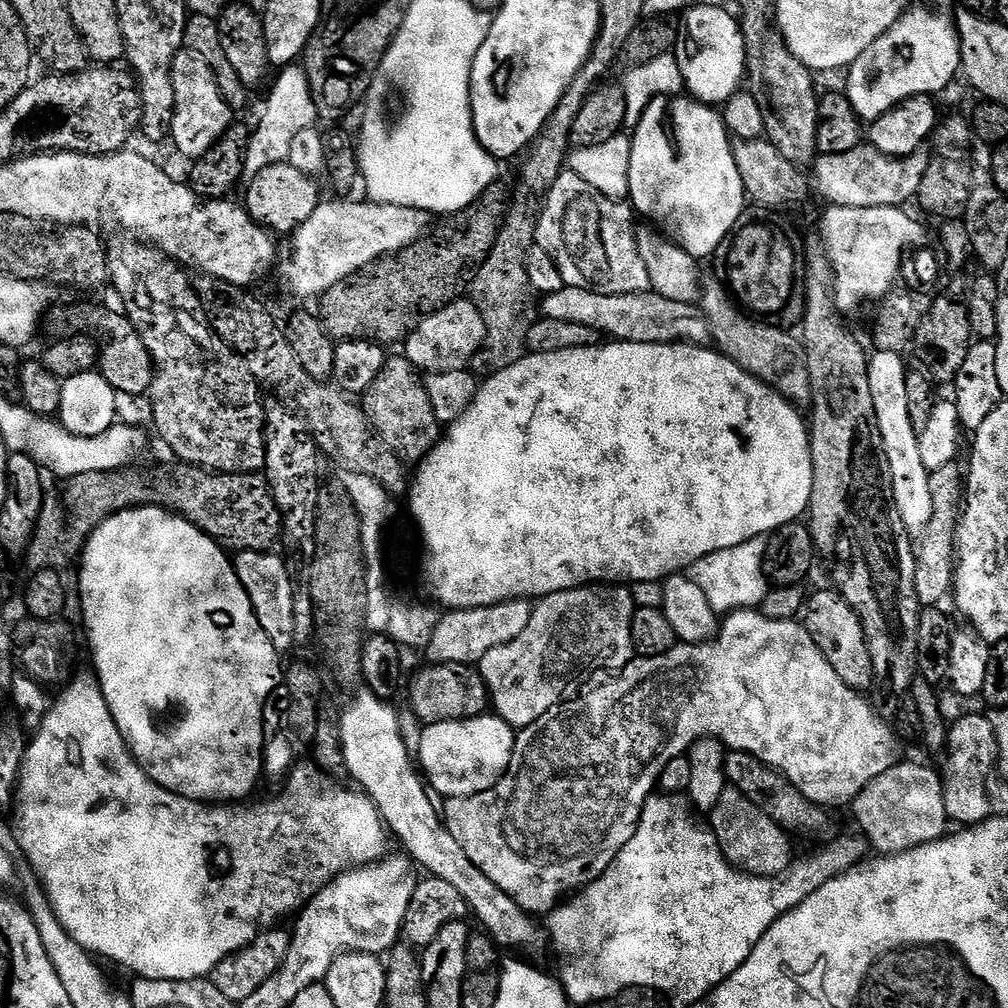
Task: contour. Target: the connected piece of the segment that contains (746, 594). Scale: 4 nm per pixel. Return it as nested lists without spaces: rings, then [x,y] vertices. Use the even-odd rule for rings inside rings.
[[[767,539],[747,540],[745,544],[739,544],[730,550],[718,550],[695,561],[694,579],[698,586],[702,586],[702,594],[706,594],[713,609],[744,610],[749,606],[760,606],[768,588],[770,589],[770,580],[764,566],[764,553],[767,550]]]

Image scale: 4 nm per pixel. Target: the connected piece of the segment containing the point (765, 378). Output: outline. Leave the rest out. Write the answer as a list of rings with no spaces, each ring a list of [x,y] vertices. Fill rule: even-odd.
[[[714,280],[709,283],[707,281],[703,285],[700,299],[700,312],[709,328],[710,336],[712,332],[717,351],[736,360],[744,370],[758,377],[764,384],[776,387],[785,368],[802,360],[803,343],[796,336],[795,339],[790,333],[783,332],[788,331],[783,327],[775,328],[772,322],[757,322],[749,318],[742,311],[741,305],[729,294],[727,287],[722,282],[721,284]]]

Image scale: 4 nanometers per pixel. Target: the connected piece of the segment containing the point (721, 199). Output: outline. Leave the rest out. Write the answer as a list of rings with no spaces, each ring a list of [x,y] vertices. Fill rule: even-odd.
[[[664,94],[653,96],[648,109],[634,126],[633,132],[636,133],[630,136],[632,149],[627,199],[639,215],[641,212],[646,219],[673,228],[684,239],[684,251],[693,258],[701,258],[714,255],[716,247],[720,243],[723,245],[733,229],[741,223],[740,215],[744,212],[746,193],[742,174],[735,165],[734,144],[724,125],[723,115],[711,104],[703,103],[688,94],[681,95],[673,100],[667,100]]]

